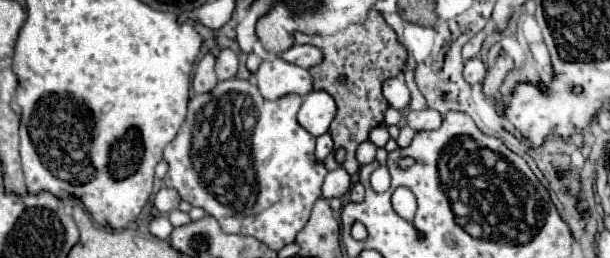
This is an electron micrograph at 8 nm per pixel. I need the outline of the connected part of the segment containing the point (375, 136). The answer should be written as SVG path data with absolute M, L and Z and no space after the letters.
M379 125L379 127L371 129L371 133L369 133L369 141L371 141L371 143L375 143L377 147L383 147L383 145L389 141L389 133L387 133L387 127Z

